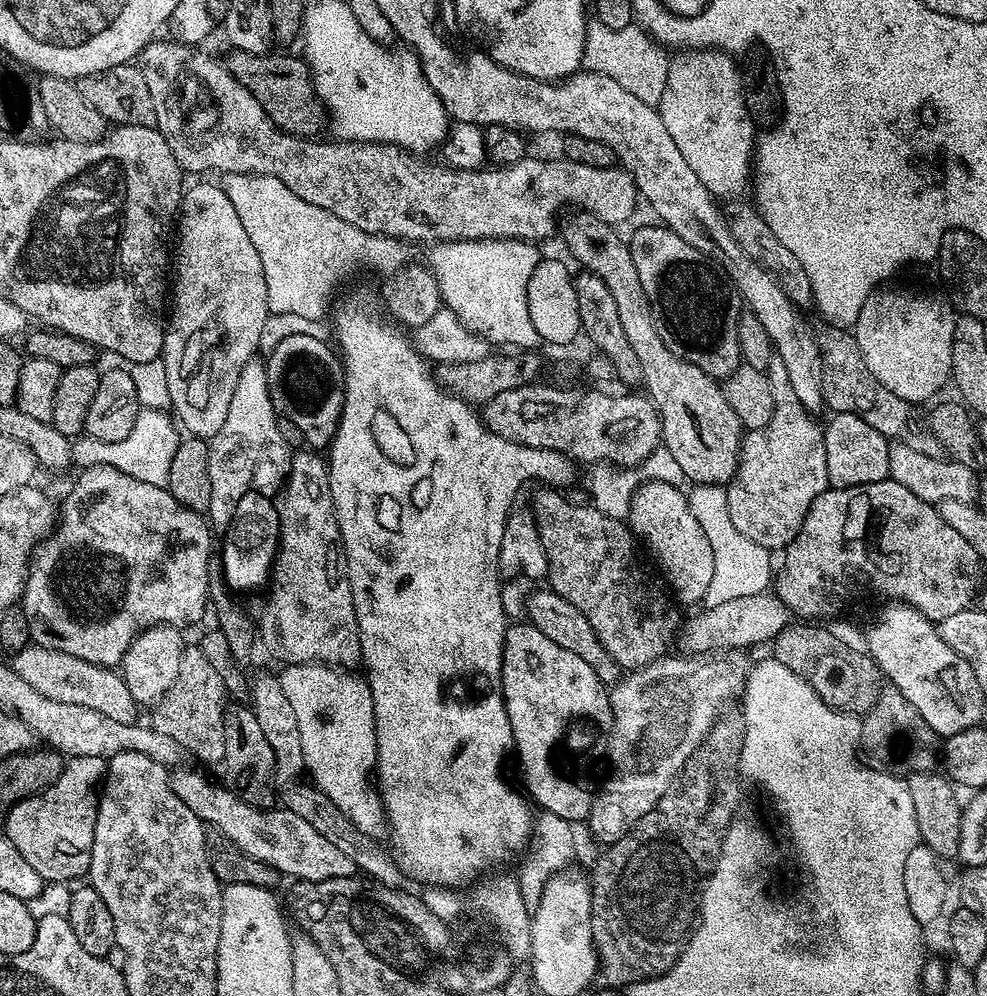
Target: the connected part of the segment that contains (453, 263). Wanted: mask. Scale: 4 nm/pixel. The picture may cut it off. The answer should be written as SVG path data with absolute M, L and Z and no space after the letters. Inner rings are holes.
M480 239L480 240L452 240L452 241L439 241L431 245L428 252L430 252L430 260L428 260L429 267L437 280L439 285L441 301L443 305L453 311L457 318L468 329L474 331L477 335L482 336L491 345L506 344L508 346L516 346L518 348L530 348L526 350L534 350L534 347L541 345L540 335L534 327L534 322L530 319L529 302L528 302L528 286L531 274L536 269L537 265L542 259L542 253L537 249L539 248L533 241L520 240L520 239Z

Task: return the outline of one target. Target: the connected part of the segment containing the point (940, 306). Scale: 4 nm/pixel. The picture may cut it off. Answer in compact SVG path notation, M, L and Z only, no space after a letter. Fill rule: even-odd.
M889 286L877 287L875 292L869 294L866 302L862 306L860 312L854 316L854 335L858 342L858 350L862 350L862 358L866 358L866 366L870 366L870 374L874 374L874 378L878 378L878 382L882 382L882 386L886 386L886 390L890 390L890 394L894 394L898 398L902 398L906 402L910 402L913 406L920 406L923 400L928 400L944 383L949 383L952 376L952 365L954 363L954 351L952 352L952 343L956 340L956 320L957 313L954 311L951 303L947 299L935 300L932 296L923 296L920 292L911 292L908 288L888 288Z

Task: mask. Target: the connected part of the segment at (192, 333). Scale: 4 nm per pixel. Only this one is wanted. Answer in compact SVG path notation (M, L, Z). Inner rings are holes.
M219 183L192 184L183 189L178 236L179 232L180 245L174 248L174 287L170 292L176 305L173 308L171 305L164 333L162 379L169 388L170 408L179 427L189 437L210 438L218 434L222 422L226 422L230 398L234 398L234 388L238 386L238 374L242 374L242 366L257 355L256 343L263 338L264 327L270 319L266 277L262 258L258 258L258 250L254 250L254 242L250 242L250 234L246 234L234 202L230 202Z

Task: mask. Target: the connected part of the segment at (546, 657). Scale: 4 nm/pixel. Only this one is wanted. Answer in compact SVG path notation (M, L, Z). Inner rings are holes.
M530 622L524 624L509 623L504 629L504 657L500 671L500 691L504 693L506 714L510 718L512 727L512 742L515 755L520 755L520 768L524 771L524 784L528 787L527 795L533 801L537 800L543 811L554 814L558 818L569 822L587 821L592 802L594 788L591 788L578 773L572 772L576 768L576 759L584 756L588 748L603 741L612 731L612 707L608 701L609 689L590 670L578 654L558 646L542 634Z

